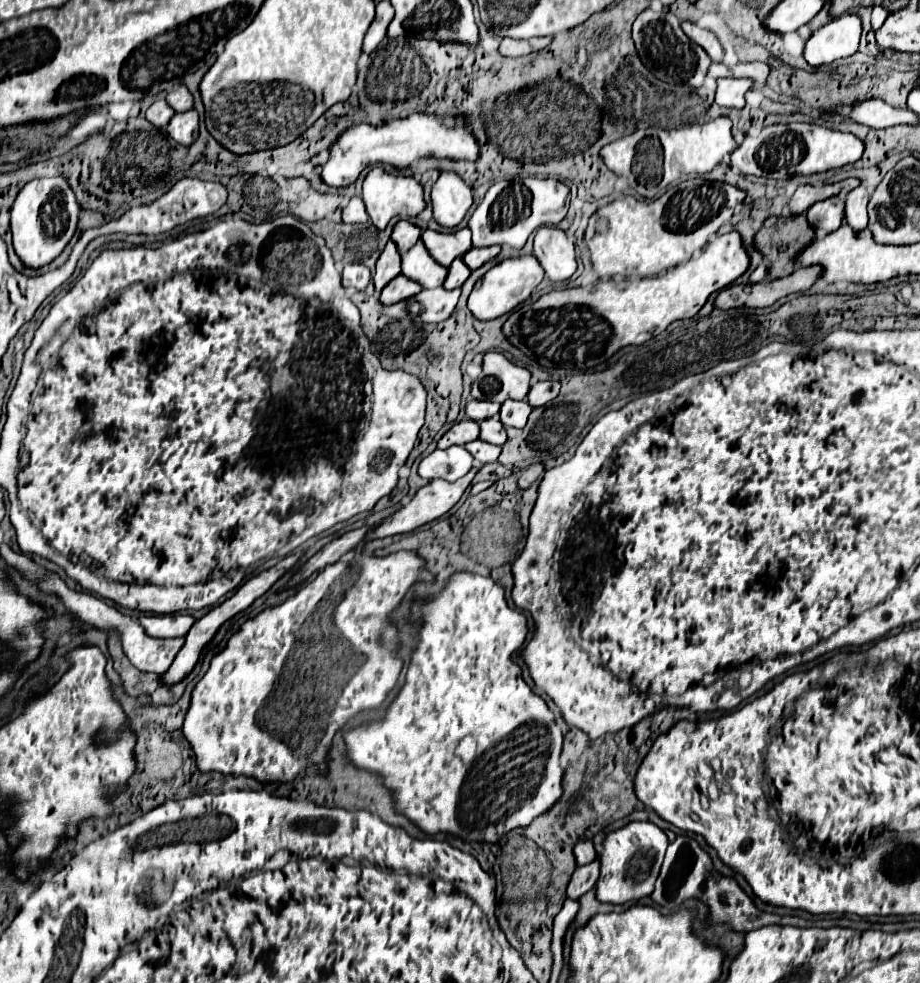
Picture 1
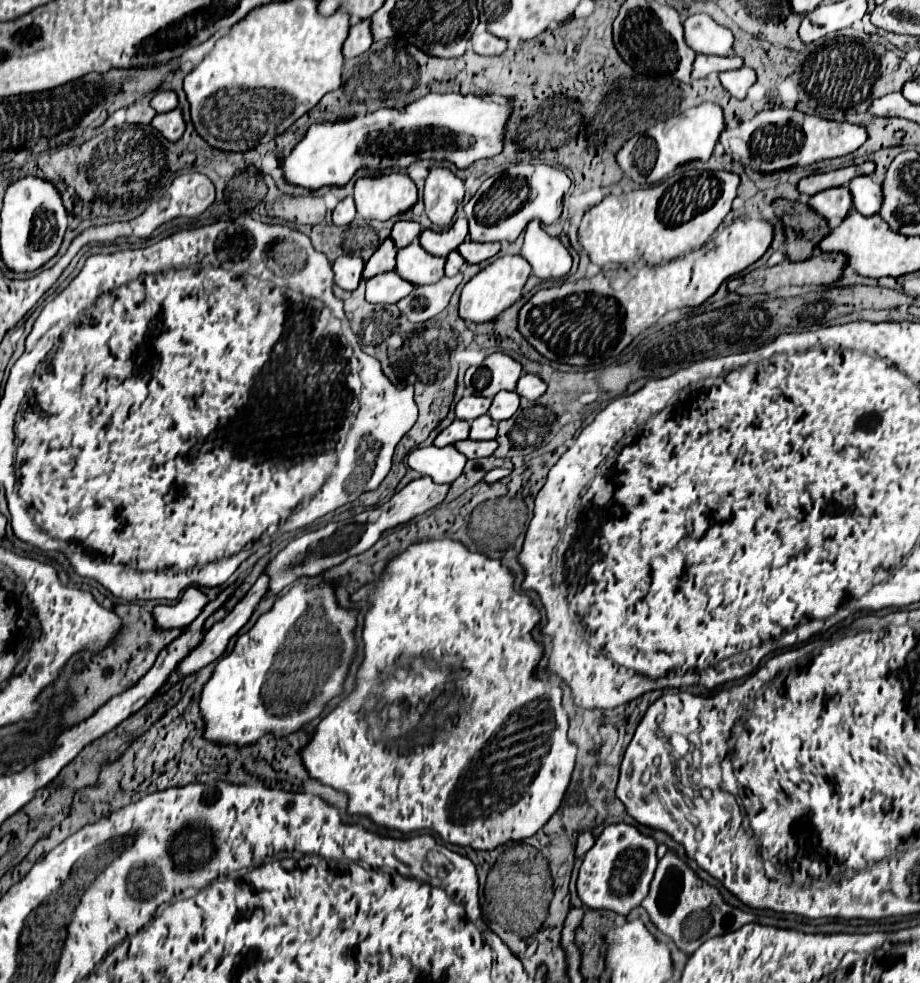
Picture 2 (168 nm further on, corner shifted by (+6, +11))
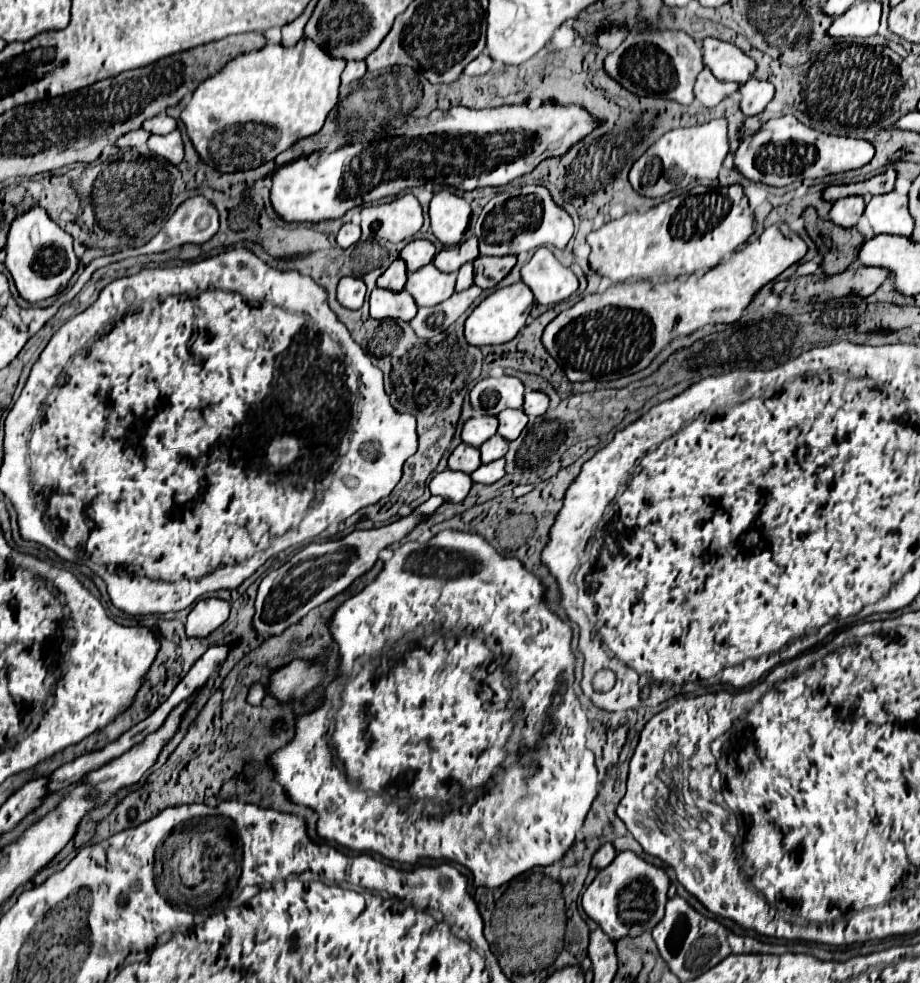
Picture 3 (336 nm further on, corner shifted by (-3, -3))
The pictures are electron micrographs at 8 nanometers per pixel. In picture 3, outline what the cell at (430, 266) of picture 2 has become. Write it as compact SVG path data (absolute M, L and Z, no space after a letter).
M434 264L424 266L416 274L408 274L406 290L412 294L418 306L436 306L438 302L444 302L454 294L456 274L444 274L436 270Z

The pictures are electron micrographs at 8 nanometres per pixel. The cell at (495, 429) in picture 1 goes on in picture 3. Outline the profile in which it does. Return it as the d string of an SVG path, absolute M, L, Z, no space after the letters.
M494 434L494 438L486 440L482 446L480 446L480 454L482 454L482 464L490 464L498 458L502 458L508 450L508 442L500 436L500 434Z

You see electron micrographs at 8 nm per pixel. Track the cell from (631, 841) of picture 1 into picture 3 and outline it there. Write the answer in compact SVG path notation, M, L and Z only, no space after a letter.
M620 852L614 862L600 870L594 882L586 888L582 906L586 914L610 936L610 940L618 942L620 938L640 936L642 932L652 930L664 918L668 886L670 880L664 870L650 866L634 852Z

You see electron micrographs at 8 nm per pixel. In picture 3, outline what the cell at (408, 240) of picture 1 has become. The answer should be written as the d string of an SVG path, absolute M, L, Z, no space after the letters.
M412 240L400 252L400 258L406 262L408 272L416 272L416 270L424 268L426 264L430 264L434 260L434 254L436 254L436 248L434 248L432 242L428 242L428 240Z

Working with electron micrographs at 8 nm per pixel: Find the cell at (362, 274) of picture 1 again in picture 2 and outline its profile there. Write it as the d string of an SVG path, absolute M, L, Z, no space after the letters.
M339 256L333 262L333 272L335 272L335 284L343 290L355 290L359 286L361 274L363 274L365 262L357 256Z

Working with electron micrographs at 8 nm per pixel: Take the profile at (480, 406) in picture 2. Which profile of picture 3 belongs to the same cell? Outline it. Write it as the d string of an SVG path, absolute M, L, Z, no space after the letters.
M472 416L462 430L462 442L468 446L482 446L488 438L496 434L498 420L494 416Z

